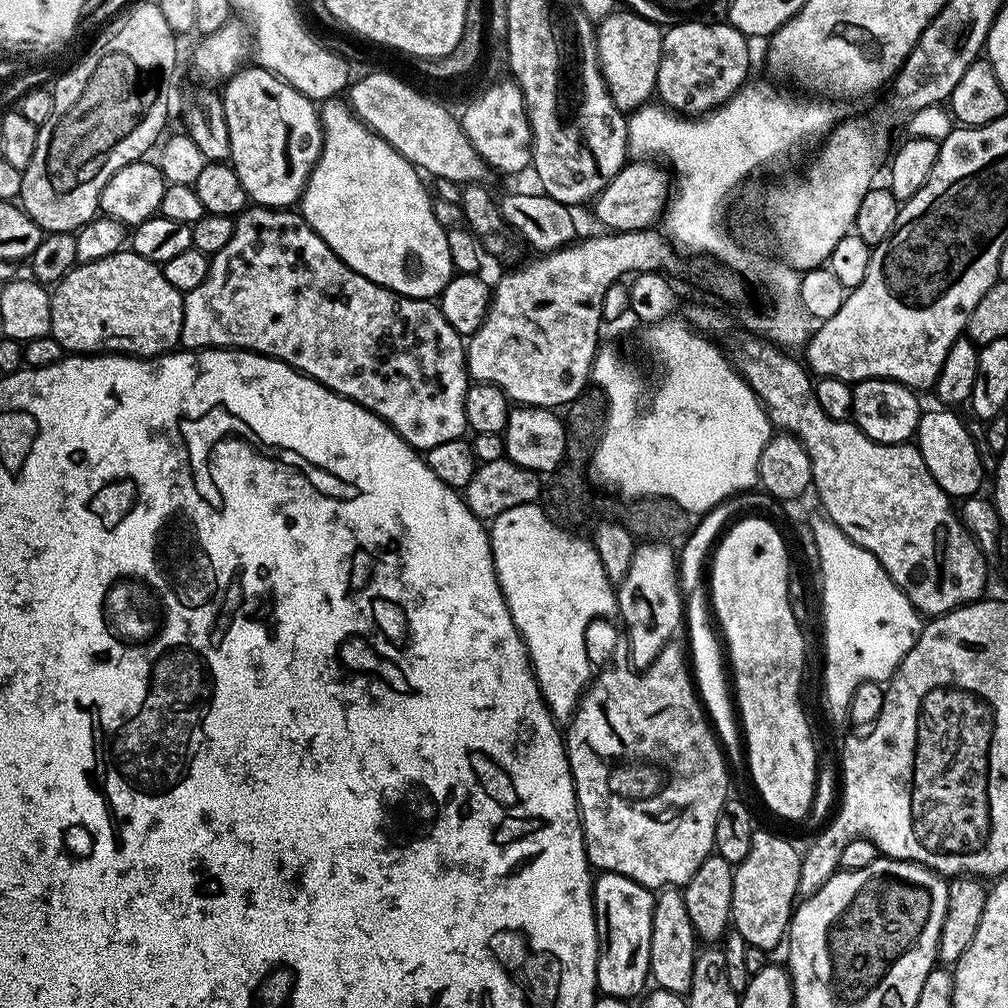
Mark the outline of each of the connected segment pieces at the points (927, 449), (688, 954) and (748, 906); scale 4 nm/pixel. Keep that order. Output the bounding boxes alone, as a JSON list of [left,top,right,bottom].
[[918,411,984,498],[650,886,698,994],[731,830,801,954]]

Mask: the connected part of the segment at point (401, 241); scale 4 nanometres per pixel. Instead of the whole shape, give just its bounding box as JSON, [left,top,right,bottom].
[298,98,454,300]

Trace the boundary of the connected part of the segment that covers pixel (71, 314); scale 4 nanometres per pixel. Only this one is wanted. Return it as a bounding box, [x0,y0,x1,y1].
[51,250,184,356]

